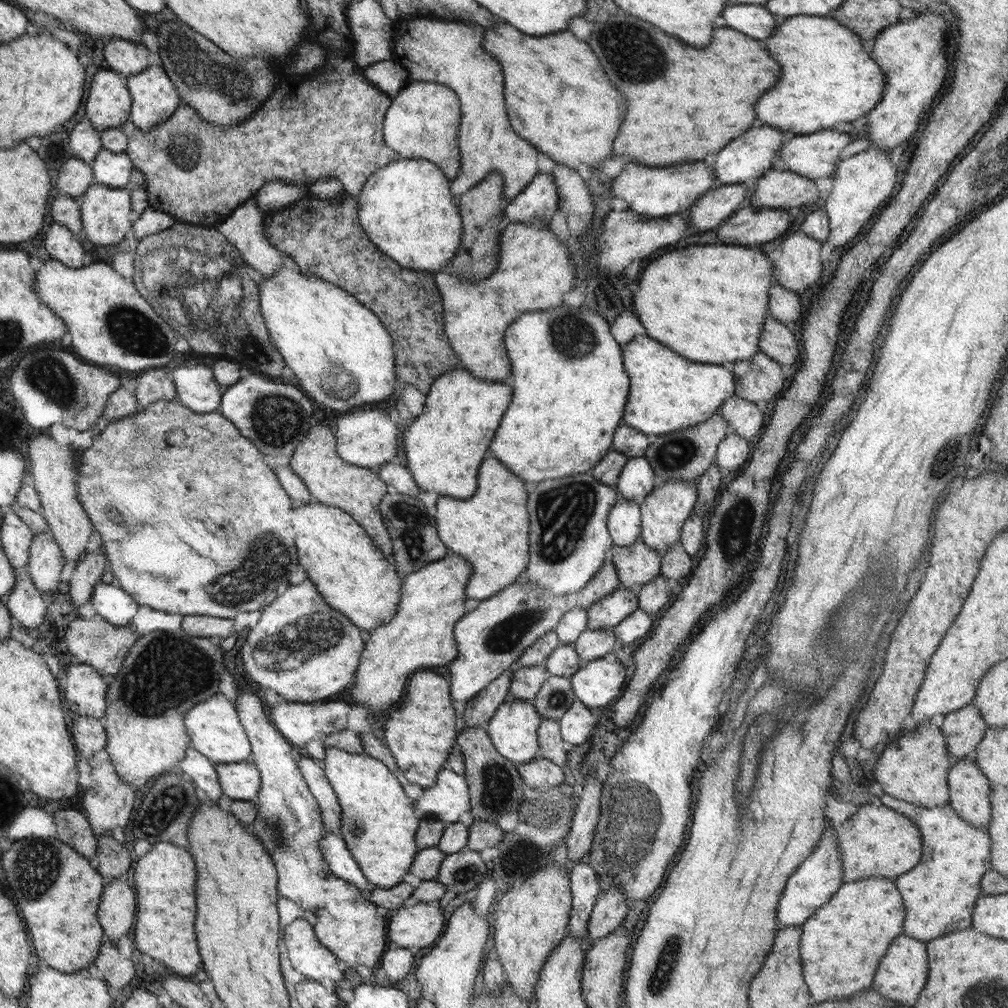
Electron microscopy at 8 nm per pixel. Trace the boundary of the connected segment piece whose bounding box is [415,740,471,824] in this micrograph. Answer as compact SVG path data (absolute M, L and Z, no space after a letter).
M456 740L448 755L446 768L438 772L435 783L424 788L422 796L415 801L415 808L421 817L449 824L468 812L471 802L464 771L465 758Z

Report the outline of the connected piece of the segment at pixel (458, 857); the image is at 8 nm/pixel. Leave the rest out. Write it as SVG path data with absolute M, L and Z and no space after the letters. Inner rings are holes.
M464 849L457 854L446 855L436 876L445 890L468 892L474 890L488 871L480 853Z

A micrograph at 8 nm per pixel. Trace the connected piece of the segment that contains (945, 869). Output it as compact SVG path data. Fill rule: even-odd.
M870 783L868 788L870 794L878 796L888 808L911 820L921 833L923 846L920 862L894 880L905 910L904 934L927 943L954 931L970 928L975 902L982 896L982 875L991 869L988 829L968 824L948 804L922 808L886 794L880 783Z

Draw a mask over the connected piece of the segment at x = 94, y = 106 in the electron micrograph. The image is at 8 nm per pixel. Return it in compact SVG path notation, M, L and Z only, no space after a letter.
M104 69L92 76L86 98L85 118L92 127L101 132L110 128L121 128L132 114L133 94L129 92L124 76Z

